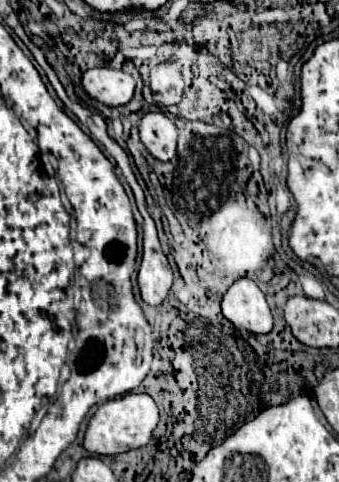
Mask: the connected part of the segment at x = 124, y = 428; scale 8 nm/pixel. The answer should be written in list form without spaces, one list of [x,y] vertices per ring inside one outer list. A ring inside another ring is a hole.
[[[127,394],[115,400],[107,400],[97,408],[97,412],[91,416],[87,424],[83,448],[99,456],[113,456],[113,454],[141,448],[149,442],[157,422],[159,422],[159,410],[153,398],[147,394]]]

